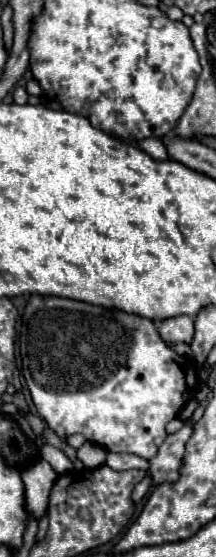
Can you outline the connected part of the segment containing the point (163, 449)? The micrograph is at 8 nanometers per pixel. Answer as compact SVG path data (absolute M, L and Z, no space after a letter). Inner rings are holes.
M184 424L176 434L166 436L164 444L160 446L154 460L150 460L150 468L148 468L148 474L152 476L156 486L162 482L178 480L180 464L182 464L182 456L184 456L184 444L192 436L192 432L194 432L194 426Z

